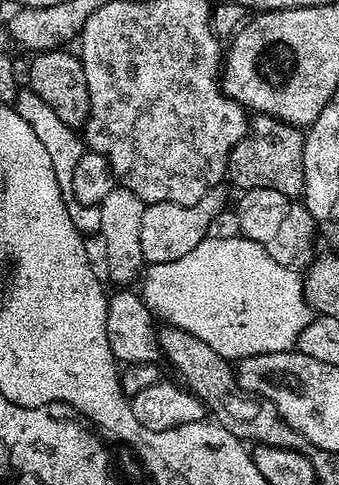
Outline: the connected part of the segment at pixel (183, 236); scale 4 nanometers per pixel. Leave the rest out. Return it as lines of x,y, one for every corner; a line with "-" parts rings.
213,186
198,202
193,204
175,204
158,202
148,204
142,214
142,254
148,264
174,262
190,254
194,246
209,239
208,230
214,216
226,208
223,187

